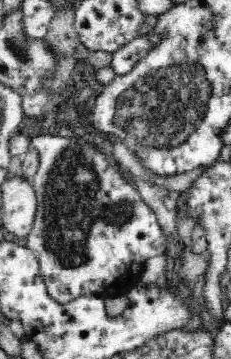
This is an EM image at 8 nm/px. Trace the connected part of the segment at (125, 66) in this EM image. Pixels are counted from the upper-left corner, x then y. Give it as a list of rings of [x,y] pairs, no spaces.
[[[153,33],[132,40],[130,44],[113,53],[111,68],[118,75],[129,74],[144,60],[144,57],[160,46],[160,42],[161,38]]]

